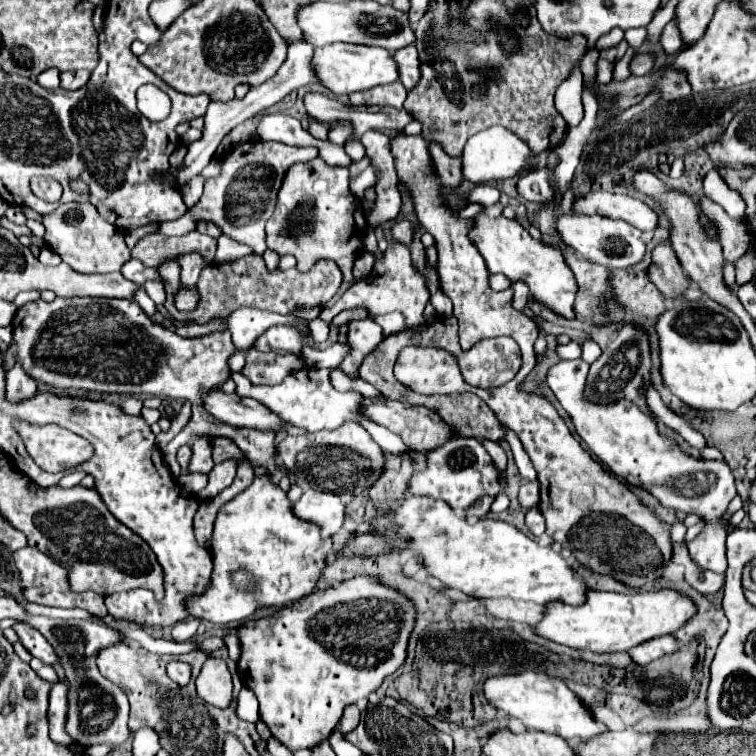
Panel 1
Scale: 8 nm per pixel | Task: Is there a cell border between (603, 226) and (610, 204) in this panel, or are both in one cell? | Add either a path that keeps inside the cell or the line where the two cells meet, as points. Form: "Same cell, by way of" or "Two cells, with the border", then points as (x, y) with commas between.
Two cells, with the border (574, 212), (586, 213), (587, 215), (602, 215), (611, 219), (623, 220), (633, 225), (633, 227), (640, 229), (643, 233)

